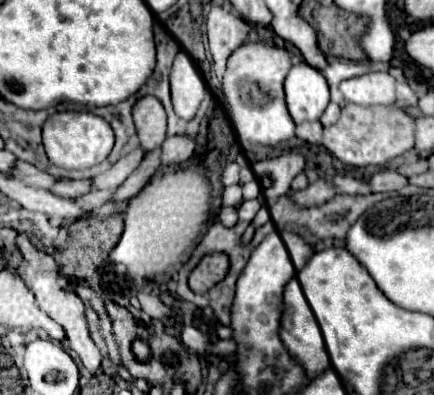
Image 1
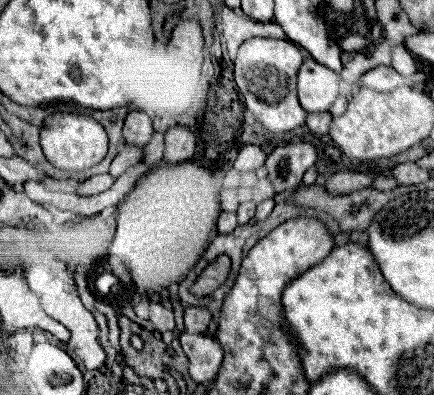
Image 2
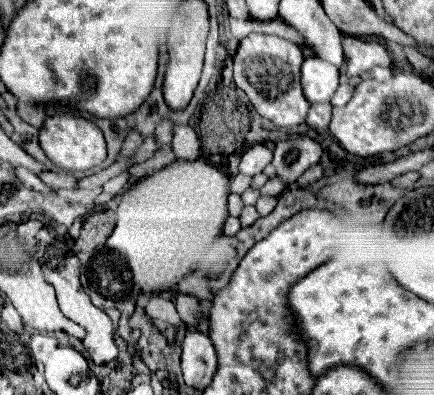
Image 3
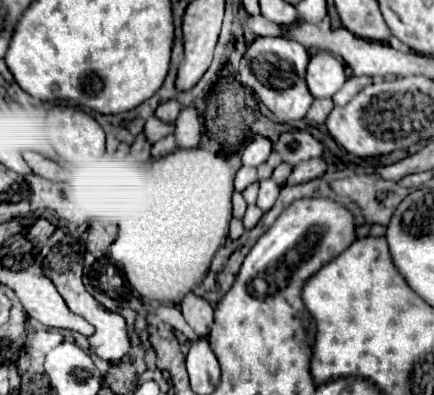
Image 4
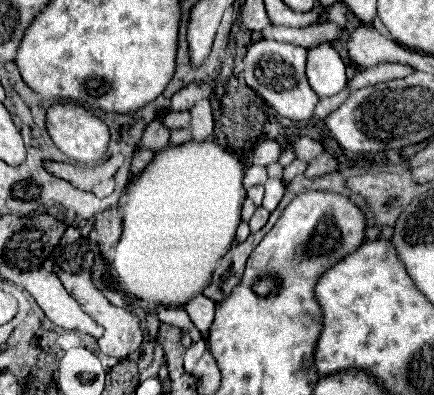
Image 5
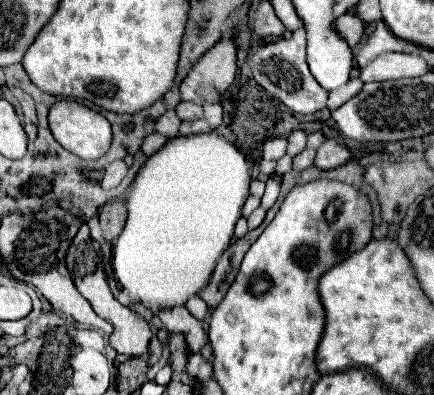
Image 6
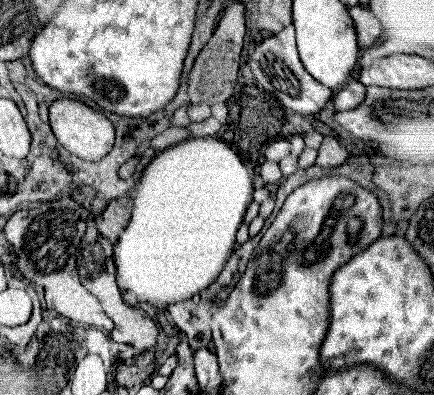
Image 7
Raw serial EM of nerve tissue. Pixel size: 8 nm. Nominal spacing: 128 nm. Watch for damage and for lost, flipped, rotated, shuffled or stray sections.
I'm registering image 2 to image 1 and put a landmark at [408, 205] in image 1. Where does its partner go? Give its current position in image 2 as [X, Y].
[415, 201]

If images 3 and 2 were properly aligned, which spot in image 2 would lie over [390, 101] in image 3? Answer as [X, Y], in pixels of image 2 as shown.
[389, 104]

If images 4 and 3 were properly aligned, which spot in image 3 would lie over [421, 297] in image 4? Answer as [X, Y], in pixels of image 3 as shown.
[419, 291]

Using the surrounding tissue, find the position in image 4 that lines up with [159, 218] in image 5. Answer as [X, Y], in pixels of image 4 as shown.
[156, 218]

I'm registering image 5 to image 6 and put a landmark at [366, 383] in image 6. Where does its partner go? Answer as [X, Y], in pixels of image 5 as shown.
[368, 383]

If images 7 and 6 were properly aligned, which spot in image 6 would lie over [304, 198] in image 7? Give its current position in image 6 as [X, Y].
[303, 194]

